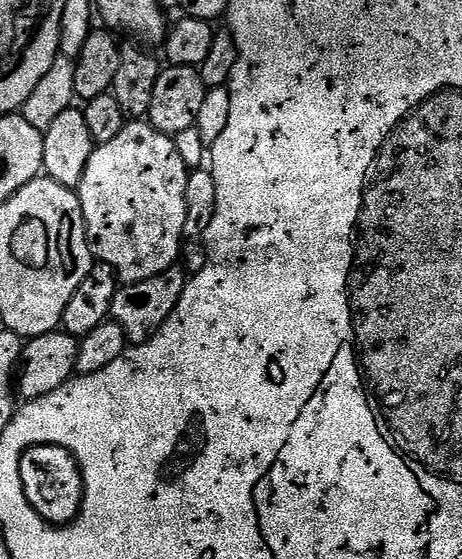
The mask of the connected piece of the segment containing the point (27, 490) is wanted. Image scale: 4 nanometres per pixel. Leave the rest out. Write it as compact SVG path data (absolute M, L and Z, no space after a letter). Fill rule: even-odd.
M37 445L21 456L20 480L24 496L40 517L49 524L64 526L72 523L81 510L84 488L81 468L77 460L65 448L53 445Z

